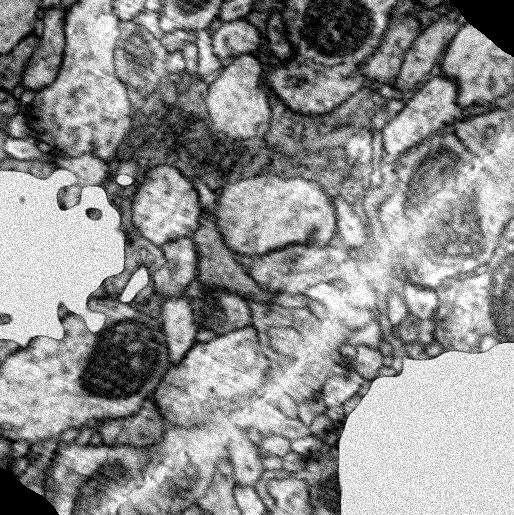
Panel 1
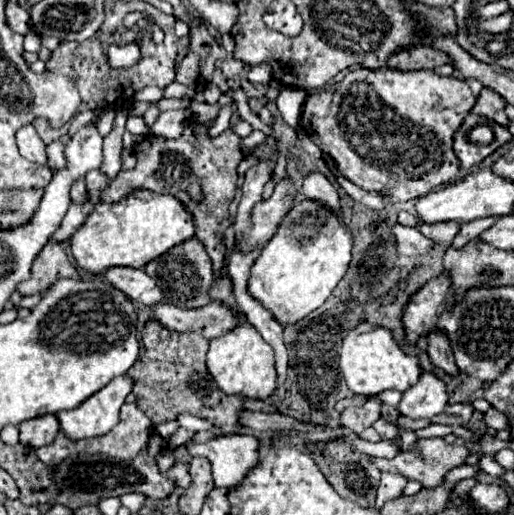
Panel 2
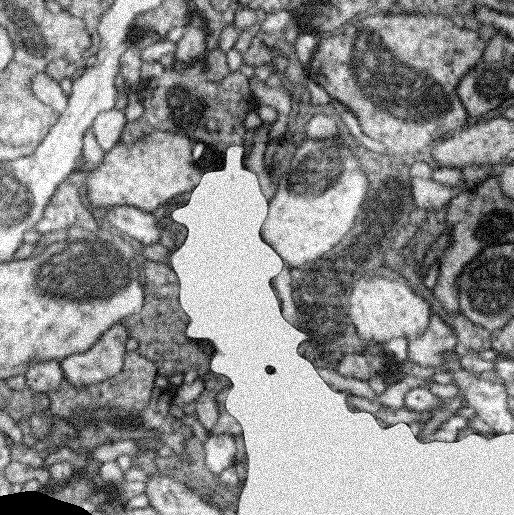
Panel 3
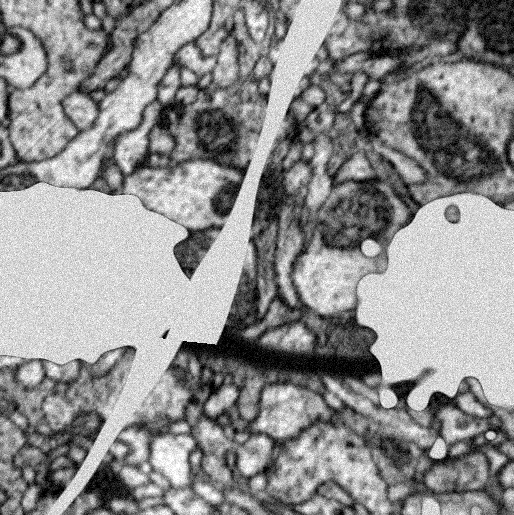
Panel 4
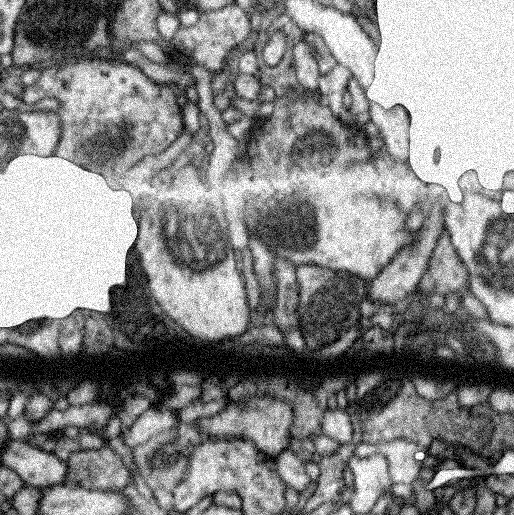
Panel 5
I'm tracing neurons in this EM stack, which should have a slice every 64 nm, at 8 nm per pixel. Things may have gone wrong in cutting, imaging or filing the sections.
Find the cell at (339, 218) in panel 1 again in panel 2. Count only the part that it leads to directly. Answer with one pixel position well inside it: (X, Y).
(315, 187)

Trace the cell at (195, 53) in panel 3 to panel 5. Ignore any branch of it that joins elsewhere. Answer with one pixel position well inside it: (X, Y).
(306, 68)

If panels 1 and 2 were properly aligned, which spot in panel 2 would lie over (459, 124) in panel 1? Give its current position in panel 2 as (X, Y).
(472, 169)

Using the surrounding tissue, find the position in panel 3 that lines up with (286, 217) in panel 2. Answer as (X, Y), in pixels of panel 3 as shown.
(295, 165)

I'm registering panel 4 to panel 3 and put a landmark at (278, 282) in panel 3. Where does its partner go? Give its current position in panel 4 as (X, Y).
(310, 342)

